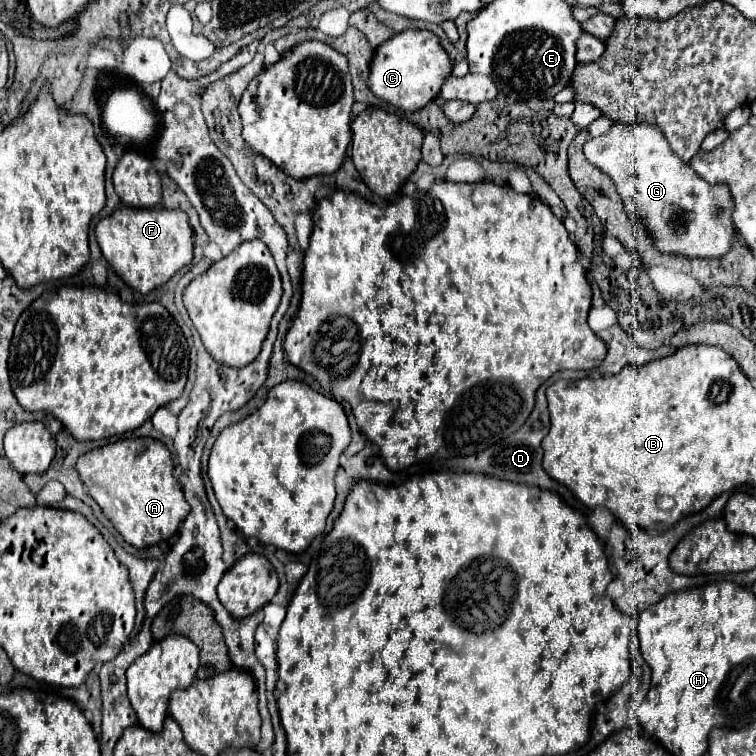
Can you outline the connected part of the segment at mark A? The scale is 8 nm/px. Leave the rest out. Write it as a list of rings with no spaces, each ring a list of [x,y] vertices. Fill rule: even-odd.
[[[127,438],[95,448],[79,458],[77,472],[105,518],[123,536],[123,540],[135,548],[147,548],[171,538],[189,514],[183,488],[173,476],[171,452],[159,440]],[[137,448],[145,448],[145,452],[135,456]]]

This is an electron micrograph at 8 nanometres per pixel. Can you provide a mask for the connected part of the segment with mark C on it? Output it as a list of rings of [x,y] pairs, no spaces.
[[[409,28],[397,32],[381,46],[377,46],[373,62],[369,66],[367,86],[371,88],[371,92],[377,98],[401,108],[403,112],[415,112],[437,98],[445,78],[451,74],[453,64],[439,38],[431,30]]]

